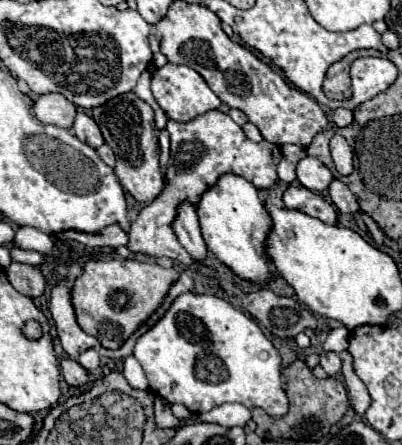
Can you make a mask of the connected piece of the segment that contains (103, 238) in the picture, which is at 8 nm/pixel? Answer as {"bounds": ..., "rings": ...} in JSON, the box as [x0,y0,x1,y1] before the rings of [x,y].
{"bounds":[60,224,128,248],"rings":[[[118,224],[106,226],[100,232],[78,232],[78,230],[66,230],[60,232],[60,238],[68,238],[74,242],[84,244],[86,248],[102,248],[102,246],[110,246],[110,248],[118,248],[118,246],[126,246],[128,244],[128,232],[124,232]]]}

